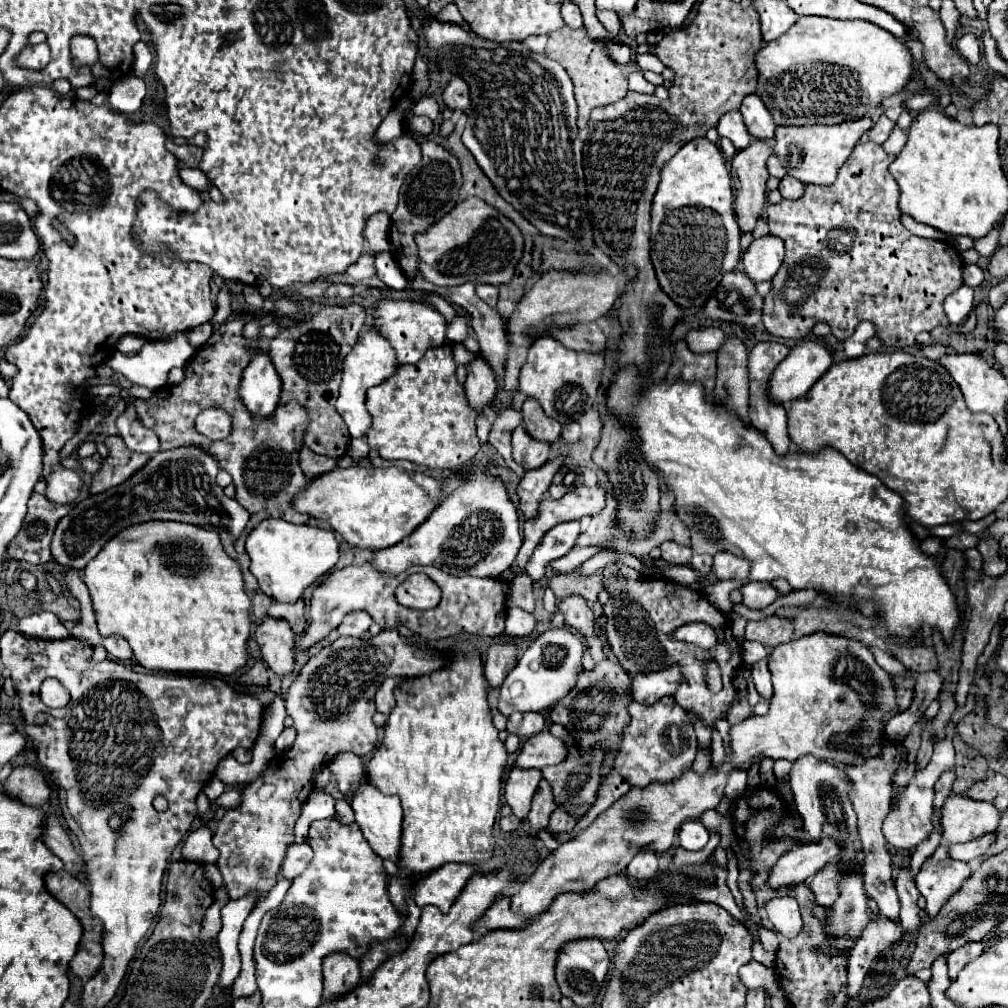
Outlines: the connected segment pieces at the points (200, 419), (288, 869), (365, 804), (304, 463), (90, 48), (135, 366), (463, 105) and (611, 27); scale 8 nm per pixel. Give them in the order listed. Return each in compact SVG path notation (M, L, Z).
M203 410L195 420L195 428L211 440L223 440L231 430L231 418L223 410Z
M301 842L301 844L291 844L287 848L287 856L283 860L283 866L281 866L281 872L285 874L285 878L293 880L297 878L311 862L313 858L313 850L307 842Z
M371 784L361 786L351 796L351 808L355 812L355 822L365 834L365 840L371 844L375 854L383 860L391 860L399 864L399 850L401 850L401 832L403 832L403 810L397 796L385 796L375 790Z
M303 444L301 452L299 452L299 466L301 466L301 470L305 472L307 478L315 478L315 474L323 474L327 470L337 468L337 460L315 454L315 452L309 450L309 446Z
M75 36L75 38L71 38L71 54L73 54L73 68L75 70L93 68L93 64L99 58L97 44L89 36Z
M177 334L175 338L163 338L163 340L155 340L155 342L145 342L143 350L137 352L137 354L133 354L133 356L125 356L125 354L121 354L121 352L115 350L105 360L105 364L113 372L125 376L131 384L143 386L143 388L149 388L149 390L157 390L157 388L161 388L161 386L167 384L169 370L175 368L175 366L183 368L193 358L193 354L195 354L195 348L187 342L187 338L183 334Z
M453 76L447 84L447 88L443 90L443 102L451 108L451 110L467 110L471 106L471 98L469 98L469 86L461 76Z
M597 10L597 18L607 28L609 34L613 34L613 36L621 34L621 20L619 20L617 14L611 14L607 10Z

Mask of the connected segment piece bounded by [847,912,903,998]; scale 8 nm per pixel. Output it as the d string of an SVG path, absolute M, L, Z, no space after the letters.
M877 912L875 918L869 920L869 924L865 926L861 938L857 940L855 948L851 950L851 958L849 958L849 974L847 974L847 984L849 984L849 996L857 996L863 978L869 970L869 966L891 946L899 944L903 936L903 930L899 926L899 922L883 916Z

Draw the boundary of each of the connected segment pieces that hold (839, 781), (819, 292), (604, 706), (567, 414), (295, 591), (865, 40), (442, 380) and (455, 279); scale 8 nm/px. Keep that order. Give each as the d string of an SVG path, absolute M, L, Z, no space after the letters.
M805 756L793 762L791 768L791 788L795 794L795 808L803 818L803 828L809 832L813 840L823 836L831 836L843 842L843 862L851 862L857 848L861 848L859 832L857 832L857 818L853 810L853 802L849 798L849 790L853 788L851 780L843 770L837 766L817 760L815 756Z
M857 144L831 186L807 184L801 198L781 200L767 208L769 232L785 240L785 260L771 280L773 286L763 304L763 324L769 334L799 340L823 320L839 340L845 340L859 322L869 320L875 322L885 346L907 348L915 344L919 332L951 324L943 310L943 300L963 286L961 254L949 242L919 238L901 224L901 214L897 212L899 190L887 172L891 162L893 158L879 144Z
M601 614L597 618L597 630L601 634L599 638L603 642L605 658L591 672L585 672L579 676L575 690L571 690L571 694L567 698L563 698L563 702L557 702L557 710L553 708L555 714L551 712L549 718L551 718L551 722L559 722L561 726L567 728L567 732L571 734L571 738L575 740L575 746L579 746L579 750L589 752L589 748L593 748L593 744L601 744L605 756L615 758L619 752L619 744L623 740L623 732L625 732L627 724L631 722L627 708L629 708L633 696L631 696L631 676L621 668L619 660L611 654L605 624L607 624L607 616Z
M549 334L539 336L531 346L527 362L519 374L519 390L527 398L535 398L545 414L557 422L571 424L577 422L589 408L593 408L597 400L597 392L601 388L601 372L605 364L607 350L603 352L575 352L555 342Z
M265 518L249 534L245 548L251 558L249 570L257 578L259 588L279 602L295 602L303 590L331 570L339 558L339 542L333 530L323 530L311 524L291 524L281 518Z
M803 16L783 36L765 44L755 62L759 66L757 94L777 126L829 126L859 120L885 98L903 92L915 76L911 50L867 20Z
M447 344L433 346L425 356L411 366L397 366L397 372L375 388L367 390L367 410L373 416L373 426L367 432L369 446L379 450L387 460L409 460L425 468L457 468L479 452L479 438L475 426L475 412L467 406L463 384L455 378L457 365Z
M479 198L459 202L449 214L431 224L427 232L415 234L419 248L419 272L435 286L473 284L507 284L513 278L515 264L523 252L519 228Z

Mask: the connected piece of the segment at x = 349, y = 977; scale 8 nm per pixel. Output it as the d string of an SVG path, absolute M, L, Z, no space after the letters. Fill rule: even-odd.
M335 952L323 958L323 984L325 984L323 1000L331 1000L359 986L361 984L359 968L361 968L359 960L343 952Z

